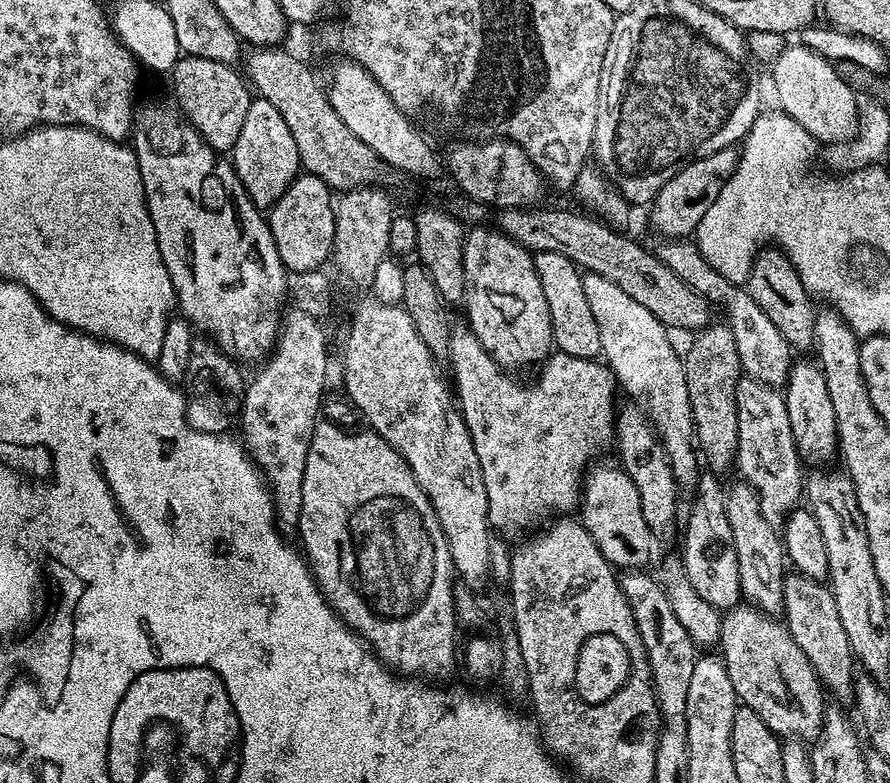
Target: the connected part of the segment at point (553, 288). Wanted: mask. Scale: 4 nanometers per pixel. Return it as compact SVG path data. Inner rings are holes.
M537 252L534 259L538 282L542 282L542 294L546 294L546 306L550 306L553 345L571 356L597 359L601 355L602 338L598 338L598 322L594 322L594 313L582 291L581 269L561 252Z

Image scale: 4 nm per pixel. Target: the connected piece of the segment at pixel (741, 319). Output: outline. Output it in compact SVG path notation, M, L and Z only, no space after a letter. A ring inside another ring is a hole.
M664 240L661 245L653 245L655 256L670 266L700 296L707 298L710 304L724 303L728 310L726 322L732 327L736 350L738 350L740 367L747 376L766 382L772 387L783 387L788 380L788 372L794 363L792 347L788 344L778 326L767 317L758 306L753 296L743 285L723 278L708 262L704 260L701 250L692 240Z

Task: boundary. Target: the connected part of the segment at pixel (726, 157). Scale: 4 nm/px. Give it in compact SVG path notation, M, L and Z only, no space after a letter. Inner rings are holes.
M731 147L712 152L709 156L702 156L699 160L692 160L688 164L683 165L680 172L674 174L674 178L670 178L670 182L666 182L666 186L662 186L662 190L658 193L655 200L651 201L651 227L653 229L657 228L662 234L660 236L664 238L691 237L702 222L706 210L710 210L710 206L714 206L714 198L718 198L722 186L734 174L739 161L739 151L735 147Z

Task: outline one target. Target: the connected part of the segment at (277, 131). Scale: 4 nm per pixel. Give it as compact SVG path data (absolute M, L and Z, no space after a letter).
M260 97L252 100L246 112L238 142L231 149L230 159L249 198L261 210L271 209L301 171L294 134L287 129L282 114L270 102Z

